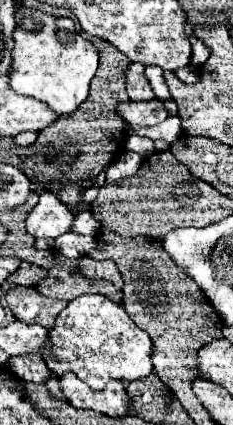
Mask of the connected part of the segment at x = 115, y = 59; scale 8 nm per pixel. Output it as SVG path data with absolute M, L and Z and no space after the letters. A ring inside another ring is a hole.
M84 33L84 37L88 41L94 43L94 47L98 49L98 55L100 55L100 65L98 65L98 71L90 83L90 95L88 99L78 107L78 111L74 111L74 115L62 115L60 119L56 119L52 125L48 125L44 131L38 133L38 139L36 139L36 149L54 149L54 151L62 151L62 161L60 161L60 167L62 171L66 173L66 183L86 183L90 179L94 179L100 171L104 171L108 167L108 163L114 163L118 159L118 155L122 153L122 147L124 145L124 139L128 137L128 129L126 129L126 121L120 117L120 113L116 111L118 103L122 101L128 101L128 95L126 95L126 71L130 67L130 59L126 55L122 55L120 51L116 51L116 47L110 47L110 43L98 39L98 37L88 37Z

